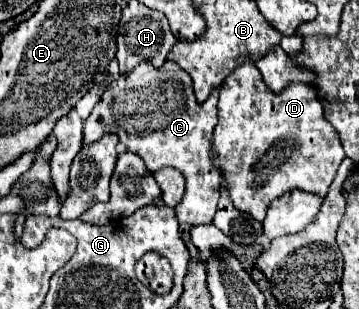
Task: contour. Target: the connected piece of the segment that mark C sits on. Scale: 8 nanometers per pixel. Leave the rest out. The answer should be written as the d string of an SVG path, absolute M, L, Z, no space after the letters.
M174 61L162 67L140 63L130 73L120 75L116 85L108 87L84 121L84 141L100 141L106 133L116 133L128 151L140 155L154 173L162 167L174 167L185 177L186 188L180 205L174 209L180 223L212 223L220 197L220 169L214 165L212 131L218 119L218 89L206 103L196 103L192 79Z

